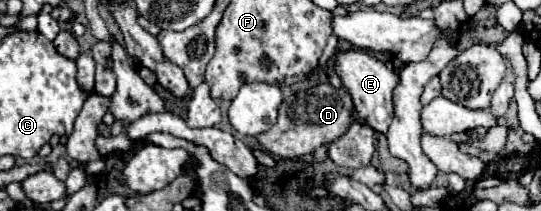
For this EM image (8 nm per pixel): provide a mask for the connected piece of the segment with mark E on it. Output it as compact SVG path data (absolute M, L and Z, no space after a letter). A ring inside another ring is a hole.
M336 50L334 58L336 58L334 70L342 80L342 86L350 92L360 120L364 120L376 132L384 134L390 126L390 114L394 114L390 98L392 98L394 86L398 84L398 74L390 66L378 62L376 58L372 58L370 54L366 54L362 50L346 50L346 52Z

